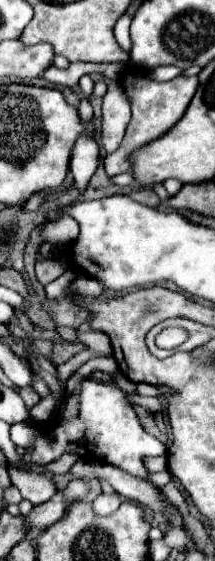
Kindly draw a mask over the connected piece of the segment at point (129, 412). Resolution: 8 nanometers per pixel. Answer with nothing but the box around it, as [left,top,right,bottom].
[32,380,166,478]

